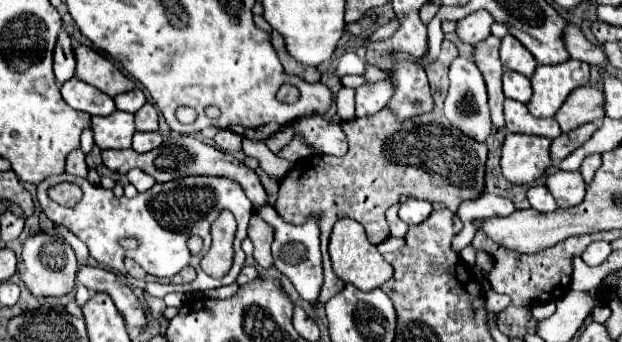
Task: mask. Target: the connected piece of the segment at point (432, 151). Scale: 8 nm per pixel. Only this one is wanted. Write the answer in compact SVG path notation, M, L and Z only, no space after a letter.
M445 39L441 45L441 55L427 65L429 85L435 99L435 109L431 113L397 123L389 109L381 109L371 117L343 121L341 129L349 141L347 155L313 155L301 159L289 169L287 179L281 179L275 209L291 225L303 225L307 219L317 217L325 265L323 269L329 279L335 279L331 263L327 261L327 241L335 221L343 217L359 221L365 227L367 239L373 245L379 245L389 237L385 211L393 203L399 203L403 195L417 195L425 197L427 201L439 201L455 213L459 201L483 193L487 145L479 145L477 141L463 137L463 133L459 133L459 129L453 125L447 125L447 119L443 117L443 101L449 87L447 71L455 57L455 43Z

